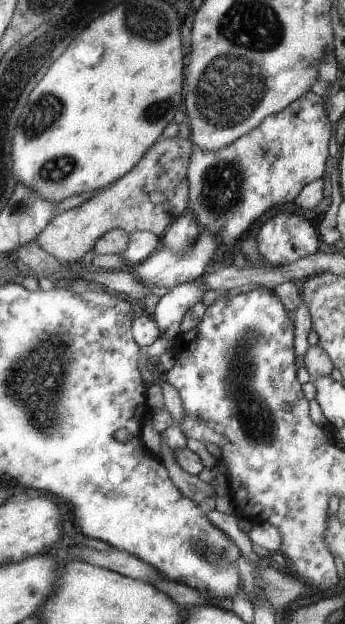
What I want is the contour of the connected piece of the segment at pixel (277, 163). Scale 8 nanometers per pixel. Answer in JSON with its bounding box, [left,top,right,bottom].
[184,91,329,249]

